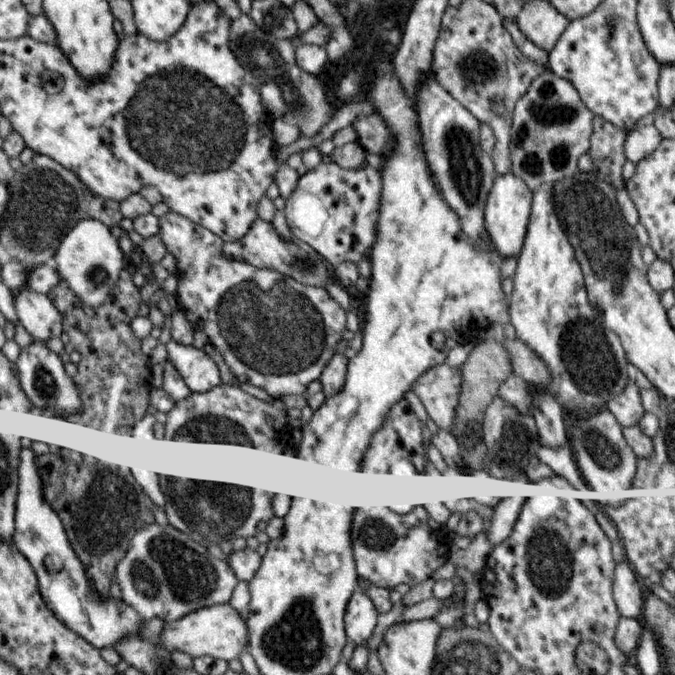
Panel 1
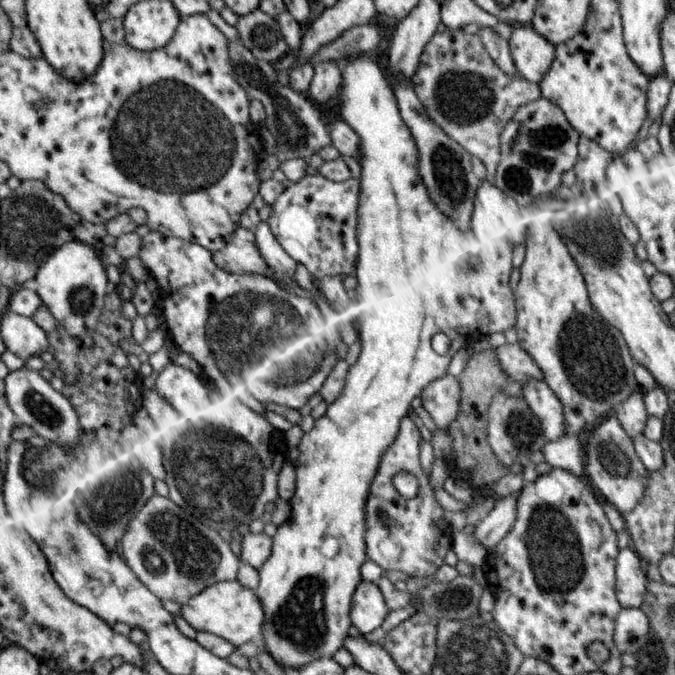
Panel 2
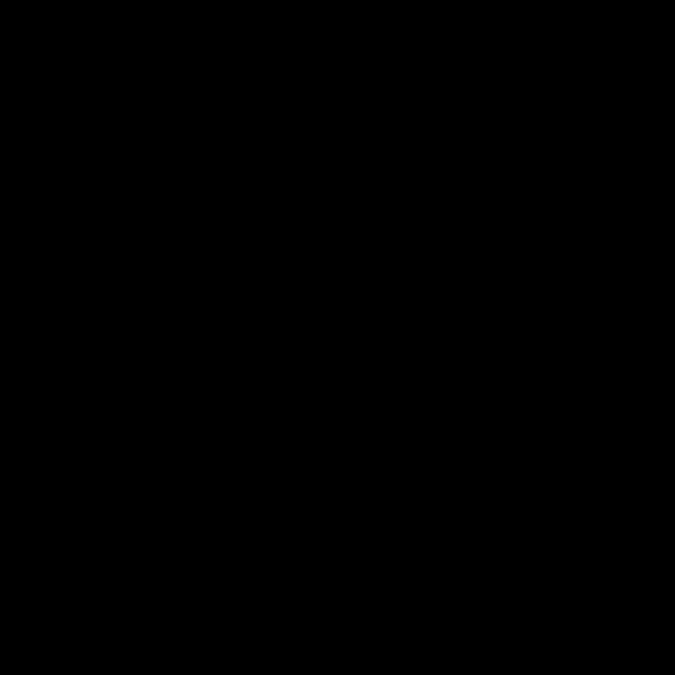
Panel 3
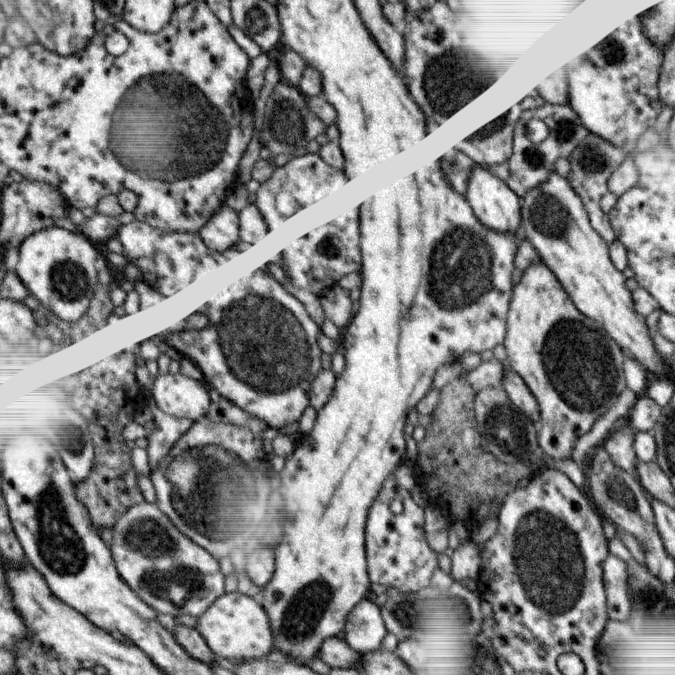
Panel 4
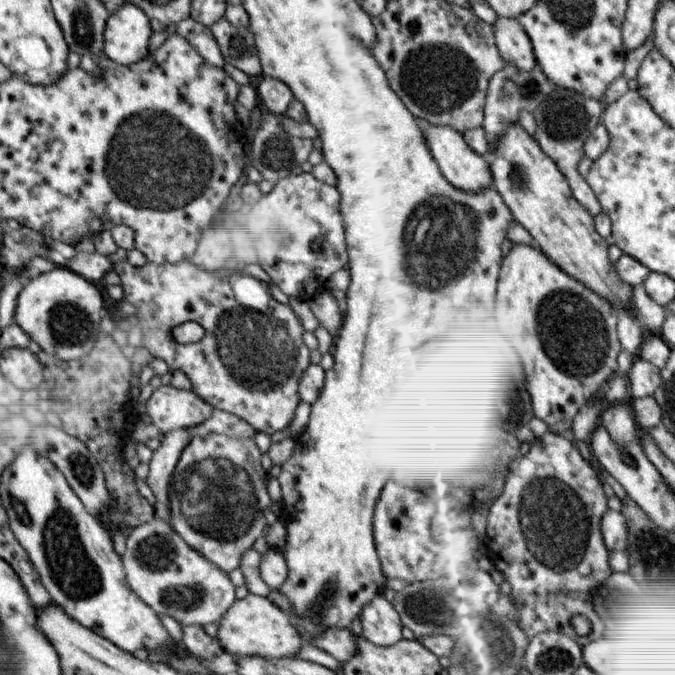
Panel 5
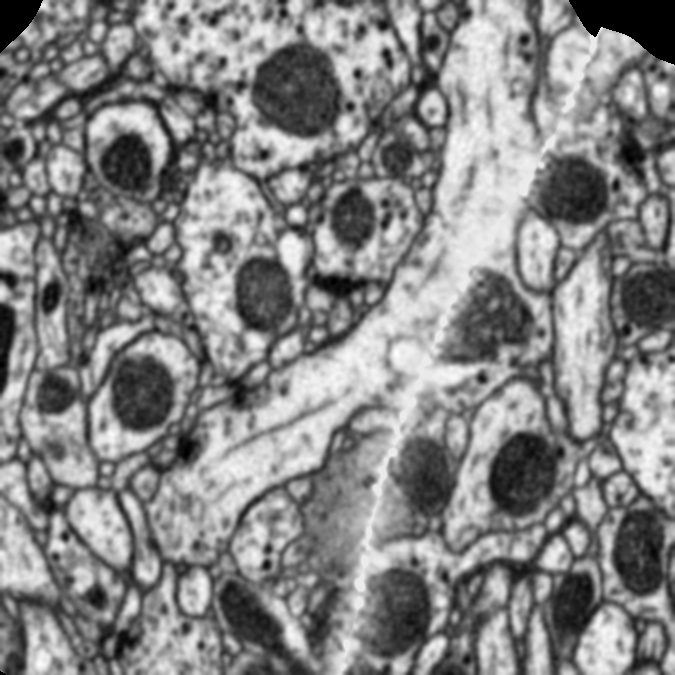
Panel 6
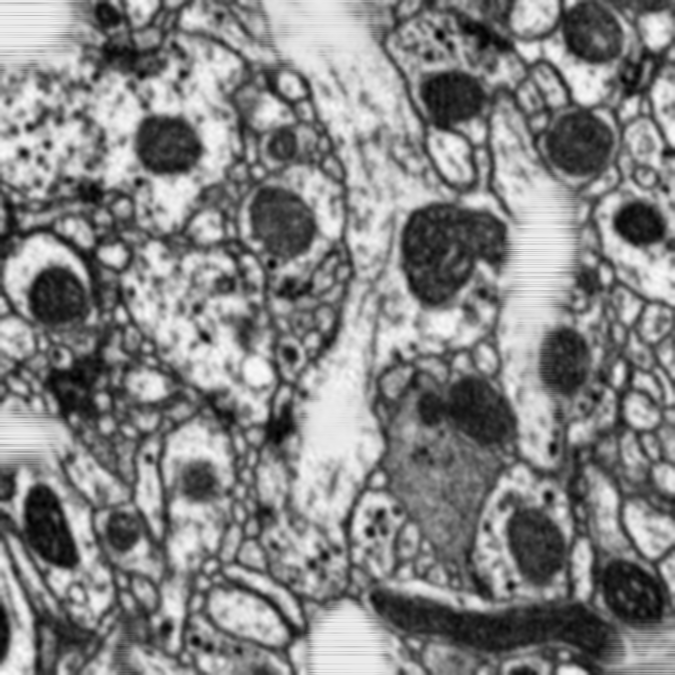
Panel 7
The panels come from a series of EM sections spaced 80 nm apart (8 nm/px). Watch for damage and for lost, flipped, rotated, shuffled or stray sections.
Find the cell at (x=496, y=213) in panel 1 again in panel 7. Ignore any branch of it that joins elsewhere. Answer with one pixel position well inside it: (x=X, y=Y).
(x=454, y=157)

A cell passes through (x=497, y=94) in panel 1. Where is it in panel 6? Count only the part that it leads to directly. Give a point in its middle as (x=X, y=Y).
(x=588, y=173)

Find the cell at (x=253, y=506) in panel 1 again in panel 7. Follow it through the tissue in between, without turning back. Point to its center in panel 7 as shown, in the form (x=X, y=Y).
(x=198, y=467)

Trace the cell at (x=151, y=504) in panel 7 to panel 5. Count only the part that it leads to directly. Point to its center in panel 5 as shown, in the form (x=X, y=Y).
(x=164, y=462)

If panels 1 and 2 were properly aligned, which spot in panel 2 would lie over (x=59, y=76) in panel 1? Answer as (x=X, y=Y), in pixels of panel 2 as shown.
(x=50, y=93)

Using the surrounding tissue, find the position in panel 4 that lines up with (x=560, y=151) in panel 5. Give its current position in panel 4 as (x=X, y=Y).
(x=582, y=187)

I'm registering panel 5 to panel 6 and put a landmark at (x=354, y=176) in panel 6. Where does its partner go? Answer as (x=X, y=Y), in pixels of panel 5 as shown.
(x=251, y=197)

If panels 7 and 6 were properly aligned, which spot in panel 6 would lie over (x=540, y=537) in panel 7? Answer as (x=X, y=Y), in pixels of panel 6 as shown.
(x=403, y=606)

